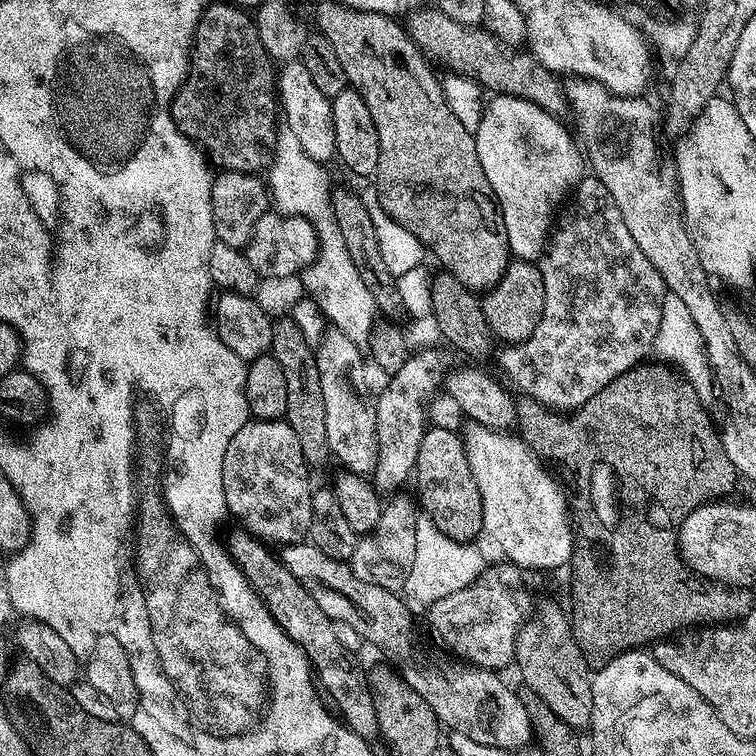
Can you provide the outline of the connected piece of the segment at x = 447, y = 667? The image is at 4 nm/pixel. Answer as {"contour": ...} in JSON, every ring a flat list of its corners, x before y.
{"contour":[[424,664,421,668,403,669,402,675,404,681,424,699,426,706,430,706,430,710,434,710,437,720,447,731,449,728,450,731,465,736,466,739,472,740,473,745,485,744,488,747,516,750,523,744,533,743,532,719,528,717,526,706,522,706,517,689,515,687,512,689,500,677,503,675,497,674,495,671,475,666,464,666,464,669,460,669,461,665,456,664,444,664,441,668,436,664]]}

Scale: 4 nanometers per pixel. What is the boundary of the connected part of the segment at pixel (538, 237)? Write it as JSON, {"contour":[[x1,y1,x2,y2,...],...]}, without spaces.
{"contour":[[493,95,491,99,483,105,481,121,474,131,478,162,482,162,482,170,486,170,486,182,490,182,492,195,500,205,509,253,517,260,536,262,544,255,558,209,586,175,586,156,577,137,571,131,568,133,560,125,561,121,546,110,517,96]]}

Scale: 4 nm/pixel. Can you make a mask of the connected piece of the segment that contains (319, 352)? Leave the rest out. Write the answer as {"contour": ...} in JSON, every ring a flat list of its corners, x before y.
{"contour":[[334,330,323,337,315,349,315,357,326,409,326,435,331,455,336,464,340,463,341,469,364,478,376,471,376,409,369,403,367,406,364,400,368,388,361,352,363,354,358,344]]}

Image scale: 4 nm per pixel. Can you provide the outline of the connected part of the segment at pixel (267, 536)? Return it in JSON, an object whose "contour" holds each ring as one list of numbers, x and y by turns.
{"contour":[[249,419,242,430,230,438,230,446,226,446,226,458,222,458,222,490,226,494,223,507,232,511,243,527,264,542,277,540,280,546,299,544,307,537,312,517,314,484,308,481,308,474,310,467,302,456,298,434,294,434,285,419]]}

